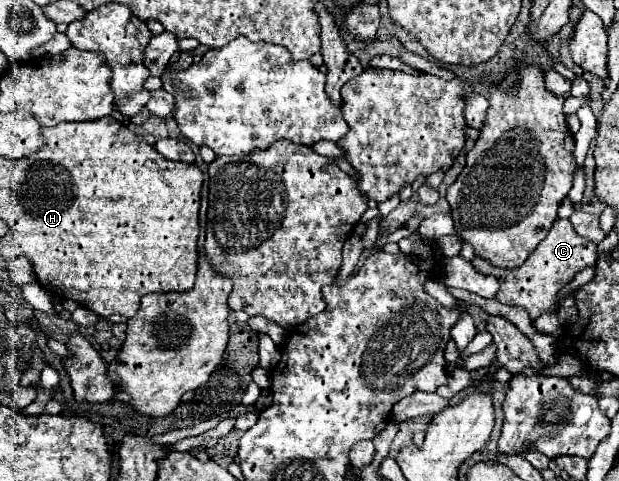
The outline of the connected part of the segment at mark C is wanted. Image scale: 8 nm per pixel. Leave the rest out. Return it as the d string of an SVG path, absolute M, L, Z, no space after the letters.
M557 219L549 231L549 235L539 243L539 247L535 249L535 253L531 253L531 259L527 259L527 263L523 263L517 269L501 269L495 267L491 263L487 263L487 259L483 261L481 257L473 257L471 261L475 265L477 271L495 275L501 283L501 291L497 297L505 297L507 305L523 305L531 319L535 321L541 313L549 311L557 299L557 291L567 285L575 273L583 271L585 267L591 267L597 263L597 245L593 241L587 241L583 237L579 237L573 229L573 225L569 223L569 219Z

